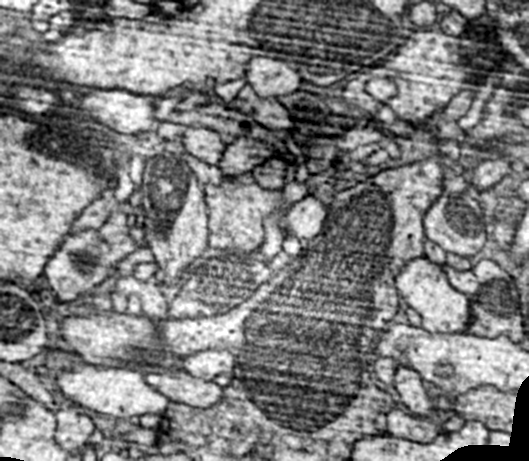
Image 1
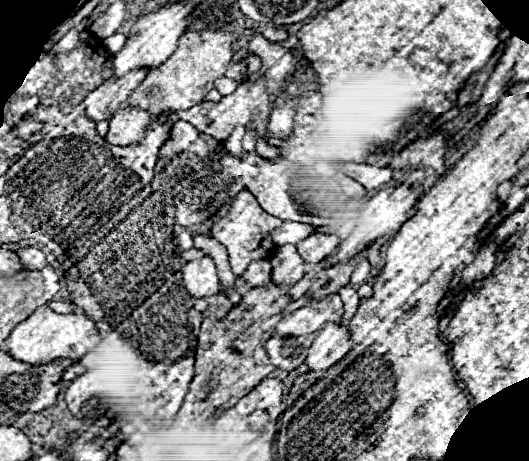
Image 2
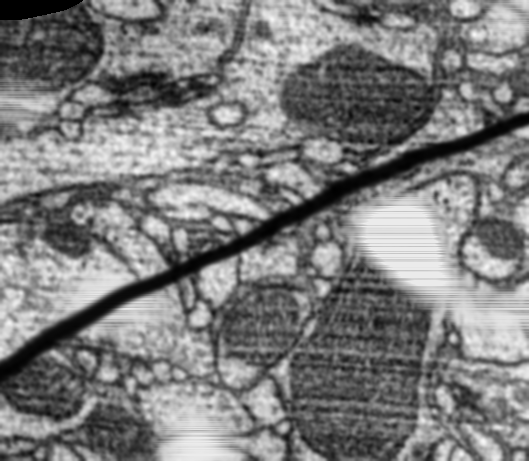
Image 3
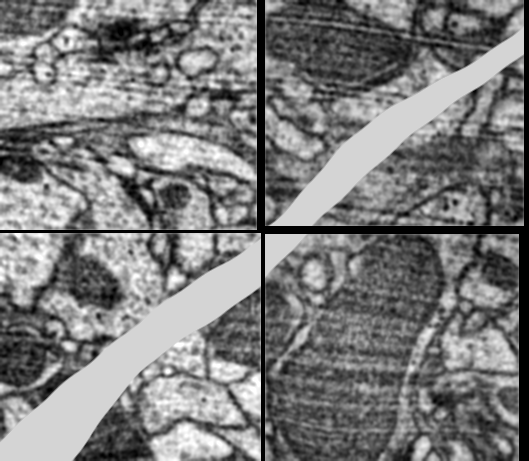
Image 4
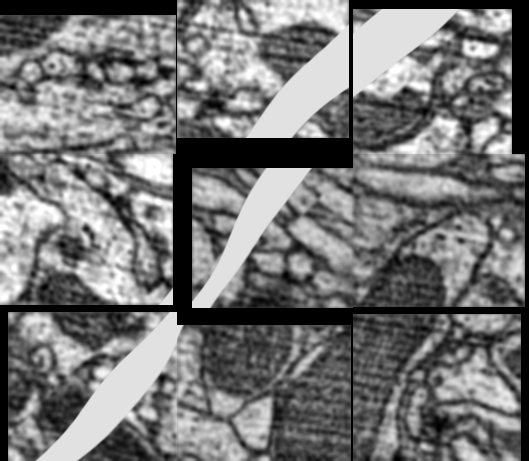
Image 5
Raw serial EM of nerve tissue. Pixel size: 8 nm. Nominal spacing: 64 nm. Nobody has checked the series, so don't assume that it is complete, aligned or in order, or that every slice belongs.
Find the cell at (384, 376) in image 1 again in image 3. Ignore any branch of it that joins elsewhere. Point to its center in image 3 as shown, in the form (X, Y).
(448, 403)

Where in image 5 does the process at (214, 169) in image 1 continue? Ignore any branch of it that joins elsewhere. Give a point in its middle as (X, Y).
(268, 263)

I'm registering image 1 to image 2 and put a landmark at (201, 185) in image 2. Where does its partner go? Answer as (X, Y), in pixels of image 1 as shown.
(228, 277)

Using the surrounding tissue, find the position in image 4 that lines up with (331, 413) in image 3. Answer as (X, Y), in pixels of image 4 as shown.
(316, 423)

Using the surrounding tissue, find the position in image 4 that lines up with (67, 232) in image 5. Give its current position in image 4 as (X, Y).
(86, 212)

